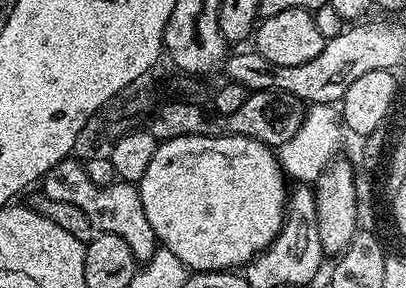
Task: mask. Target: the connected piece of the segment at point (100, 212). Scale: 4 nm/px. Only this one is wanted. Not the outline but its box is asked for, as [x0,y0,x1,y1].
[43,159,158,263]

